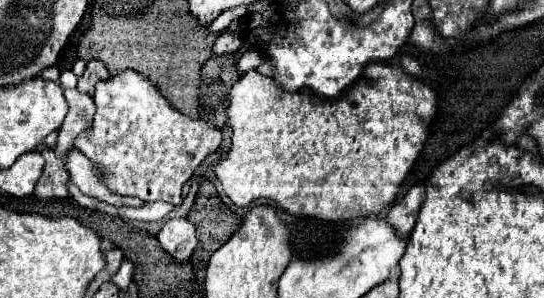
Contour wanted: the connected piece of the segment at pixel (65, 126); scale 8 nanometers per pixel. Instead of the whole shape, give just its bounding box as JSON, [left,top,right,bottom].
[56,89,96,159]

